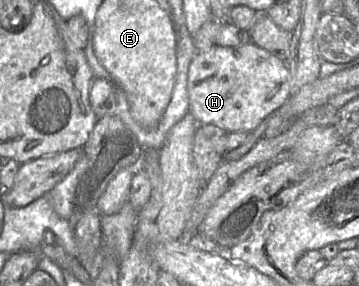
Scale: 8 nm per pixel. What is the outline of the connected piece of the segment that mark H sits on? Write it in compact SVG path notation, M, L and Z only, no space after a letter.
M253 42L239 47L224 47L214 45L206 51L198 51L192 59L187 79L187 89L189 94L189 112L193 115L199 125L213 124L226 130L227 132L252 132L269 115L278 110L290 97L290 73L286 63L267 50L259 47Z

